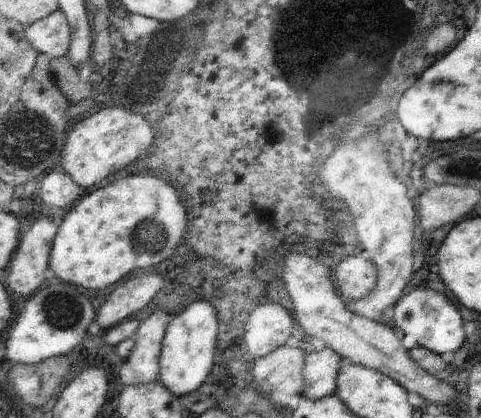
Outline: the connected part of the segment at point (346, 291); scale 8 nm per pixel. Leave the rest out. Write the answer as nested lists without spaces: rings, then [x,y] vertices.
[[[361,253],[345,258],[333,271],[333,280],[346,302],[358,301],[375,288],[378,268],[371,255]]]

